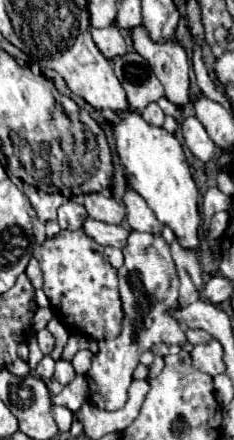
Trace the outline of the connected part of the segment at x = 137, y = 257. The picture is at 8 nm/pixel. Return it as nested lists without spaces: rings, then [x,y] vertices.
[[[133,230],[129,234],[127,246],[123,248],[125,264],[117,270],[119,274],[119,292],[125,308],[125,320],[123,320],[123,332],[117,340],[103,340],[97,342],[99,352],[93,356],[91,370],[87,372],[87,384],[89,384],[89,402],[101,410],[119,410],[127,402],[127,390],[133,380],[133,370],[139,364],[139,358],[145,350],[149,350],[155,342],[167,342],[183,346],[187,342],[187,336],[173,320],[167,310],[175,308],[177,296],[179,296],[179,280],[177,280],[177,268],[173,264],[169,246],[165,244],[163,236],[149,236],[145,232]]]

